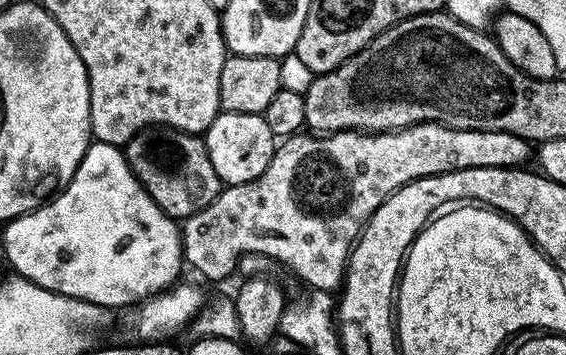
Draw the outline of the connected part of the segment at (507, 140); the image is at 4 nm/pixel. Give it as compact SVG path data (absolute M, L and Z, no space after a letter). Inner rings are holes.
M424 121L418 125L408 125L405 129L395 129L387 133L370 133L355 129L344 129L341 133L326 133L324 135L310 135L302 131L294 136L286 137L273 150L271 163L267 163L267 171L259 175L259 179L251 179L247 183L239 183L222 188L220 195L203 211L195 211L195 215L184 218L181 230L181 256L184 264L189 265L197 273L202 273L209 281L221 281L238 272L238 261L248 252L260 253L262 257L274 262L282 261L301 281L306 281L309 289L322 289L328 293L340 290L345 279L345 266L349 263L349 254L352 253L357 238L362 229L371 219L374 211L385 202L399 187L411 183L420 177L430 177L440 173L454 173L460 169L515 169L526 164L525 160L531 157L530 142L519 135L511 135L503 131L475 131L474 129L453 129L449 125L440 125L434 121Z

